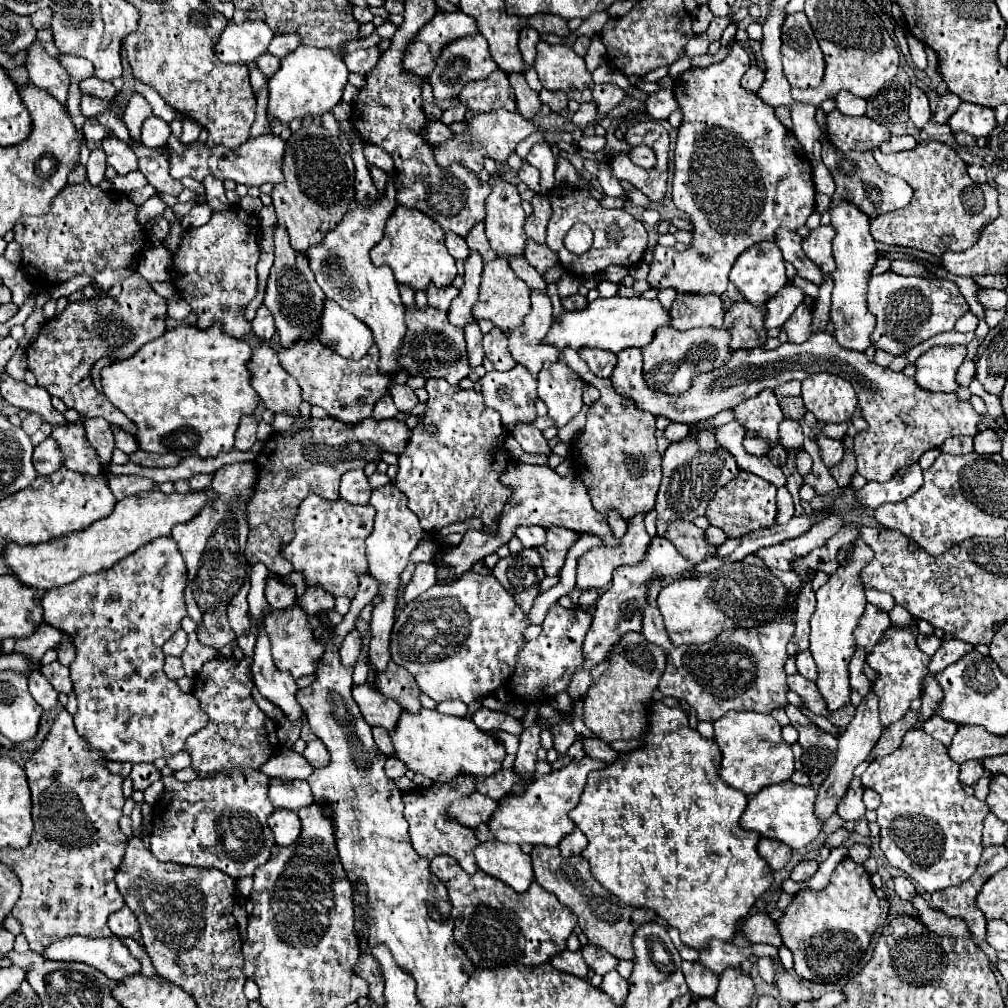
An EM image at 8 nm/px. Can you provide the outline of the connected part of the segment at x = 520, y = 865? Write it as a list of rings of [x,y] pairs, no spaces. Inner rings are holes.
[[[487,841],[479,843],[473,853],[481,871],[507,883],[519,893],[527,891],[527,887],[533,883],[531,857],[525,855],[519,845]]]

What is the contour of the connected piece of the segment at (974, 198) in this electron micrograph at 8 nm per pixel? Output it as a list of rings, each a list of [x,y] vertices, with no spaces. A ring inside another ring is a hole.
[[[929,141],[919,143],[913,151],[889,155],[875,149],[873,157],[885,173],[905,179],[905,183],[913,189],[913,199],[905,209],[883,213],[871,219],[871,235],[875,241],[911,247],[941,257],[947,249],[965,251],[975,245],[983,227],[997,219],[997,189],[987,183],[975,183],[967,175],[965,161],[949,145],[941,141]]]

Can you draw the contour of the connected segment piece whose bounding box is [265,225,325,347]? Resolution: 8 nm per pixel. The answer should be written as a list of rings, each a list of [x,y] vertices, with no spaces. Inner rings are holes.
[[[275,225],[273,249],[275,249],[275,263],[271,267],[271,275],[267,283],[265,305],[273,313],[281,345],[289,347],[293,345],[295,339],[313,339],[313,335],[317,333],[315,321],[321,315],[321,303],[325,301],[325,295],[321,287],[315,283],[315,275],[309,269],[307,257],[289,245],[289,235],[283,225]]]

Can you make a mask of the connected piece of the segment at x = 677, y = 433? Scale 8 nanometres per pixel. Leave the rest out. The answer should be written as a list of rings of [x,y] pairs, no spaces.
[[[673,423],[665,429],[663,437],[669,439],[669,441],[677,441],[677,439],[683,439],[685,435],[689,433],[689,425],[683,425],[683,423]]]

